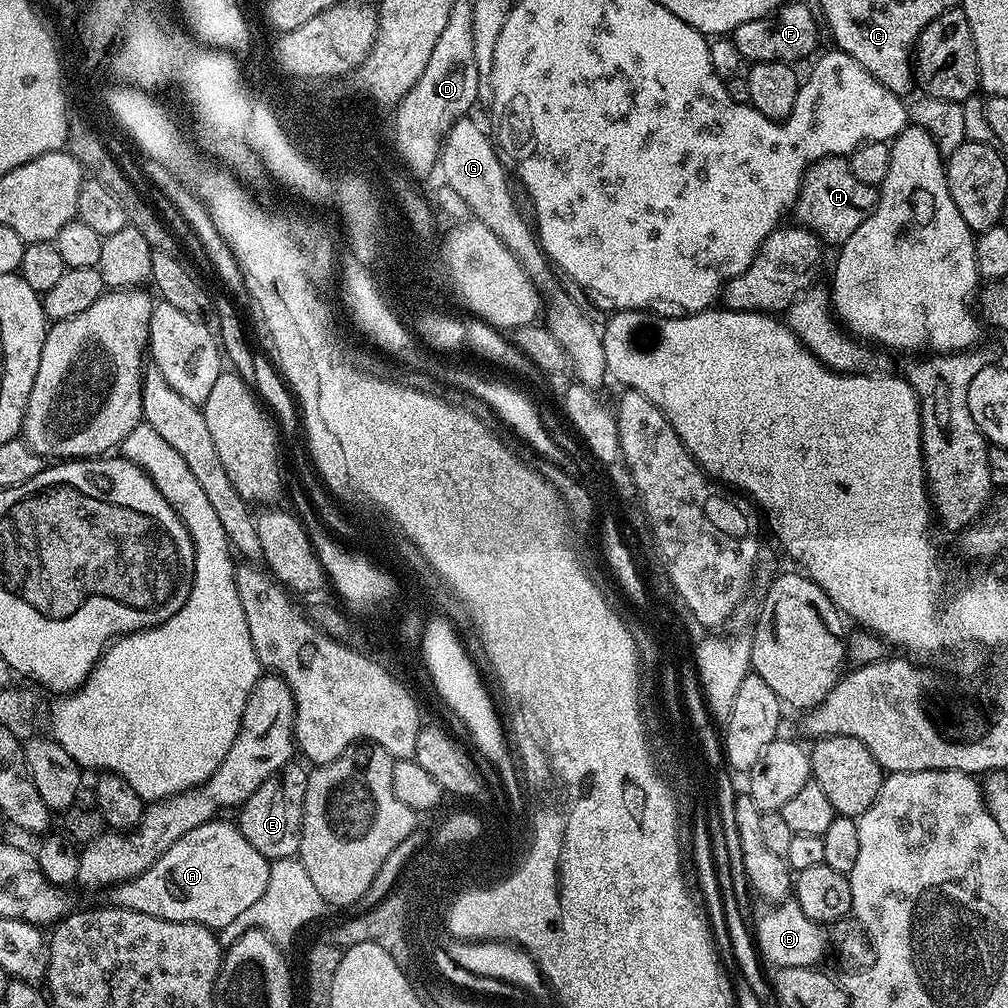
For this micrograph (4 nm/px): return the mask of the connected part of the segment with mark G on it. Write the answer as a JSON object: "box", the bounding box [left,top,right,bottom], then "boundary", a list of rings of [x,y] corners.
{"box":[438,118,550,286],"boundary":[[[463,118],[457,121],[444,135],[440,148],[438,172],[444,175],[443,183],[453,188],[465,200],[471,215],[485,224],[516,256],[516,261],[526,270],[528,277],[537,285],[543,286],[548,280],[550,261],[540,247],[533,225],[520,213],[512,188],[508,185],[509,173],[493,141],[472,121]]]}

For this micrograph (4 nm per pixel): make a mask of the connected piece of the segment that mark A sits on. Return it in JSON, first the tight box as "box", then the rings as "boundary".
{"box":[111,818,270,930],"boundary":[[[223,818],[207,820],[202,826],[182,834],[166,854],[162,854],[140,876],[132,880],[123,880],[111,889],[113,905],[130,910],[138,910],[142,914],[150,914],[154,918],[162,918],[170,922],[194,922],[205,924],[213,930],[222,929],[228,922],[235,920],[242,910],[254,906],[258,898],[262,898],[262,890],[266,890],[266,882],[270,878],[270,861],[240,833],[235,823],[227,824]]]}

